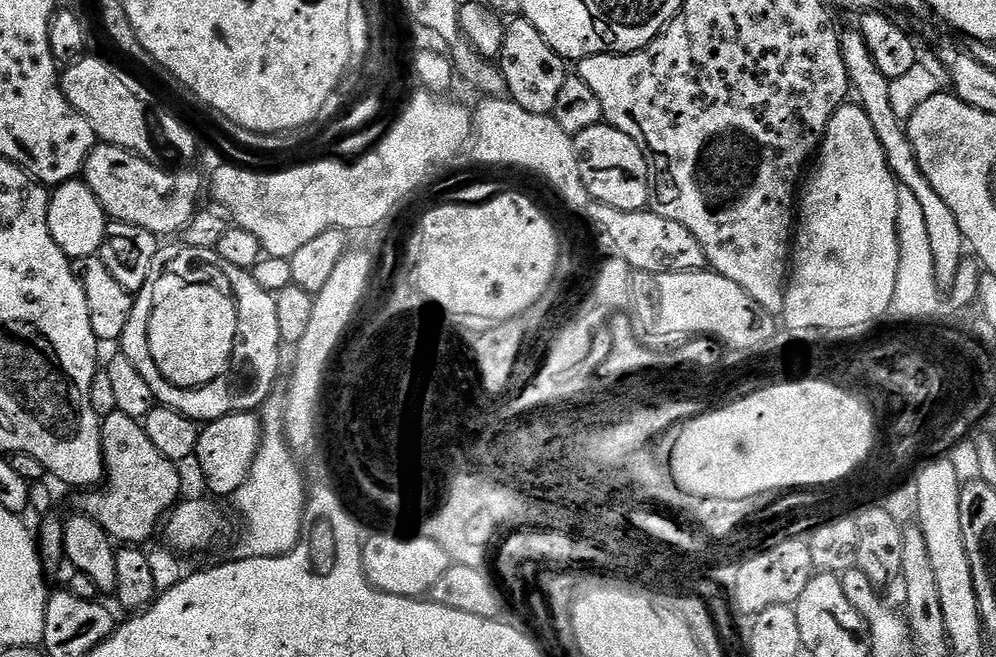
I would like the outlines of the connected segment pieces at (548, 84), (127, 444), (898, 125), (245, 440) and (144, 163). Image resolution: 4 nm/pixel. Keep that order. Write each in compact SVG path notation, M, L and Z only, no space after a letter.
M512 18L507 21L502 38L502 50L498 57L498 67L508 87L507 99L522 106L522 110L530 110L530 114L542 114L543 116L552 115L554 102L558 99L558 93L562 91L562 82L566 82L566 78L570 75L570 68L564 57L558 55L546 42L546 38L542 38L542 34L534 30L530 21L523 18Z
M115 411L103 417L100 441L104 451L106 479L99 490L79 493L79 511L96 520L113 541L124 546L147 545L147 540L155 532L157 535L162 521L181 499L177 461L158 454L154 442L146 438L143 423L121 412Z
M859 30L840 32L840 49L842 62L846 62L846 74L851 91L862 110L866 110L866 118L870 118L870 126L874 126L874 134L878 134L878 142L882 142L882 150L886 154L886 162L890 166L897 185L910 190L922 206L923 217L926 218L926 235L930 238L930 254L934 254L934 277L941 289L951 289L958 274L959 266L966 257L966 241L958 226L958 218L942 202L942 197L935 192L934 186L926 182L926 174L922 174L922 166L918 166L918 158L912 149L908 130L897 105L891 100L892 81L876 69L870 54L864 45L864 39Z
M231 412L217 420L207 421L200 429L194 464L204 475L204 484L211 495L235 497L236 491L246 482L260 449L262 420L256 412Z
M97 143L90 150L82 169L82 179L88 188L98 198L104 208L105 217L113 221L121 220L130 226L138 226L142 230L152 232L157 238L183 233L184 228L198 211L196 203L200 200L200 176L193 170L165 170L150 166L148 160L135 156L113 144Z

